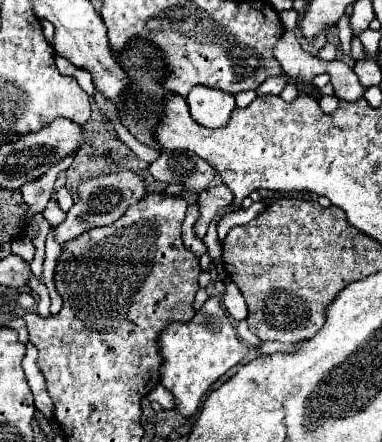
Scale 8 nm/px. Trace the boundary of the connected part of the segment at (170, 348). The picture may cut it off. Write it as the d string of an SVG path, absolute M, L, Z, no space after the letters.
M209 297L189 323L173 323L161 331L159 353L163 357L161 383L173 393L175 409L183 417L191 417L197 413L209 387L247 355L247 345L239 341L237 333L233 333L233 325L221 307L221 301Z

